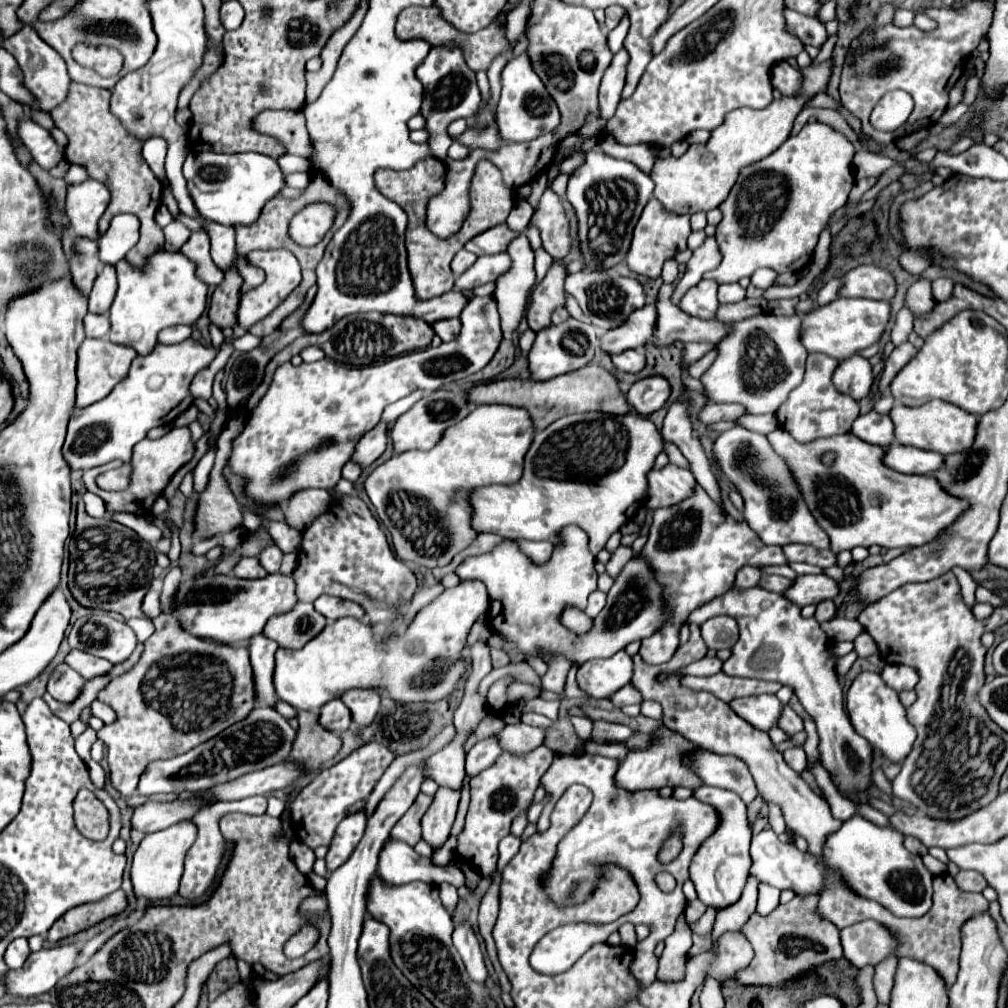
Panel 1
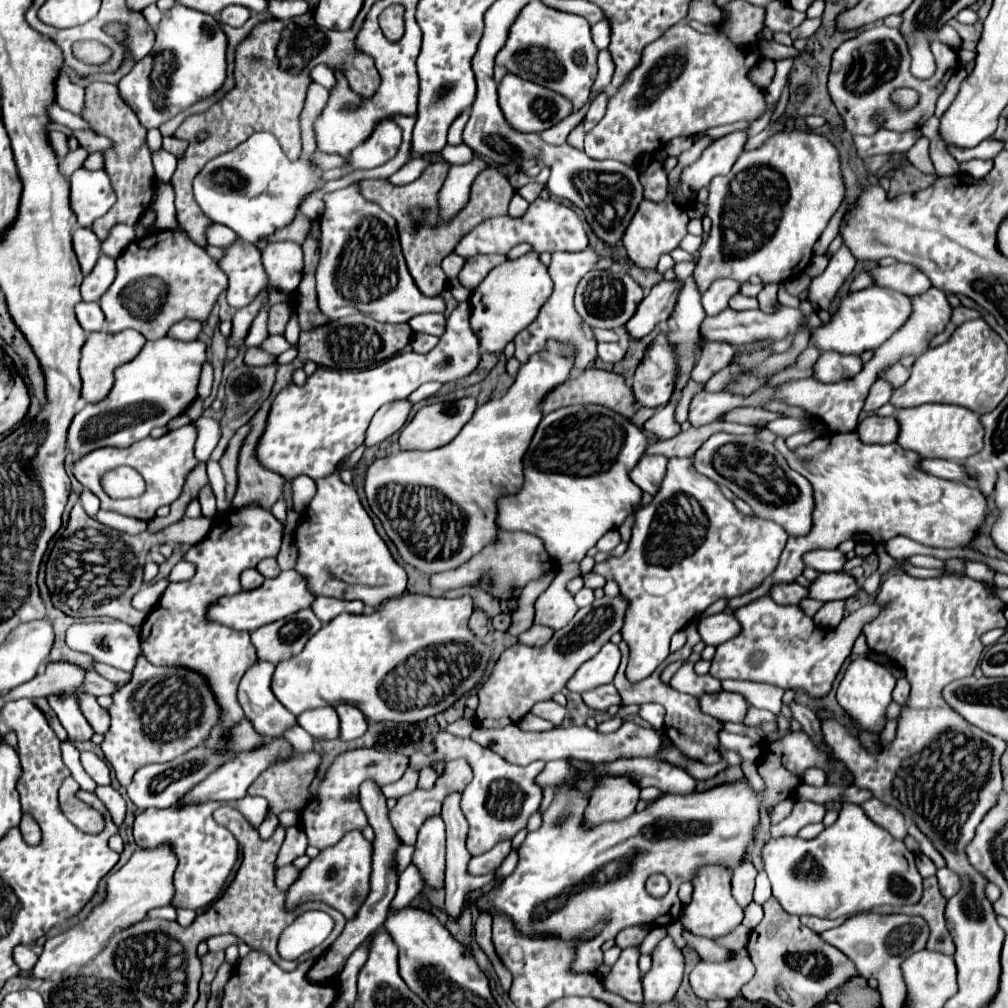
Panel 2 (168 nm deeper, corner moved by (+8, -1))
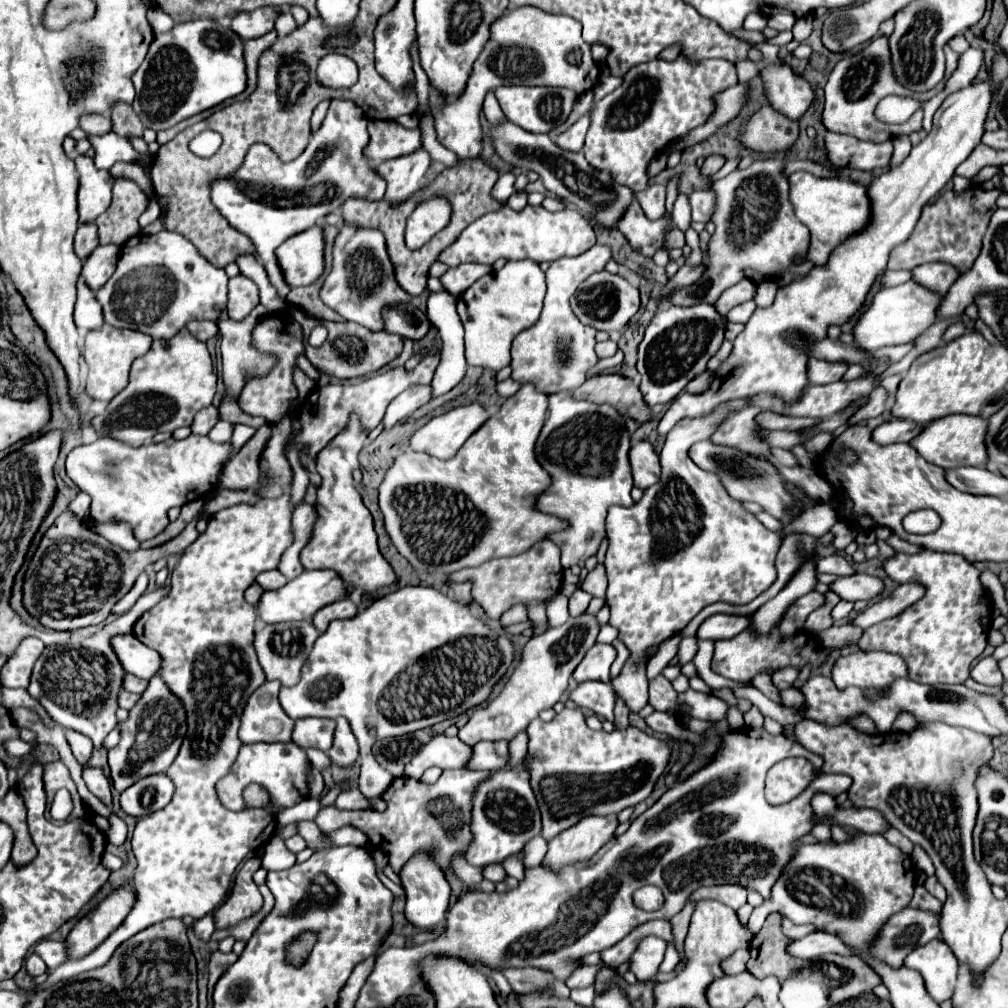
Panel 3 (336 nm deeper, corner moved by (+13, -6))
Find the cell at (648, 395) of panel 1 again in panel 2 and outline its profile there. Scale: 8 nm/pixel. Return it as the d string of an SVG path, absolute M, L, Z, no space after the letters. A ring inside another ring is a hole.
M661 333L647 349L643 361L635 371L633 395L641 407L665 405L673 395L673 351Z

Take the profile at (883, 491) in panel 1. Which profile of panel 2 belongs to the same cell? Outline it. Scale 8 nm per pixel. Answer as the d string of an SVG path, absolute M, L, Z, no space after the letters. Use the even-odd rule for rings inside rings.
M851 431L825 435L801 447L807 449L807 461L803 455L793 453L785 445L783 437L775 439L775 449L787 459L789 467L801 473L813 487L813 531L805 537L805 541L787 541L773 575L765 577L761 587L729 599L727 611L729 607L737 609L761 595L767 595L773 583L789 583L801 575L805 567L801 563L801 555L805 551L835 549L847 539L857 541L859 535L869 535L877 543L885 543L901 535L927 547L953 549L969 543L979 525L993 513L993 505L977 487L931 477L919 471L919 455L897 443L865 445L859 441L857 433Z

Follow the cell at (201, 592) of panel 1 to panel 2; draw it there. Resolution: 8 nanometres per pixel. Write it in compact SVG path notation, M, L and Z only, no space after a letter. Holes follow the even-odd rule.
M281 571L275 579L265 579L265 583L251 591L239 591L229 597L221 597L213 607L207 609L207 621L221 623L235 631L255 631L261 625L283 619L301 607L309 607L313 603L313 595L307 591L305 579L297 571Z

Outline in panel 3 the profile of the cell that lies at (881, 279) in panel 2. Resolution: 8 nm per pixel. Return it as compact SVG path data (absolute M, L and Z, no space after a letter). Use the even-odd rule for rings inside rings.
M944 262L922 264L920 268L914 268L912 274L914 274L914 280L920 280L920 284L924 284L926 288L936 288L936 292L944 292L944 294L960 276L958 268Z

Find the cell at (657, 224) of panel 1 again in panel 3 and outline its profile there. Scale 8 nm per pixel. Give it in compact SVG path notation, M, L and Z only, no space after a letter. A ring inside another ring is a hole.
M636 196L632 198L630 206L618 220L620 232L628 238L632 248L644 256L654 256L654 252L662 244L666 244L668 248L684 246L684 234L676 226L672 226L672 230L666 232L666 226L668 226L668 220L664 216L660 220L648 220Z

